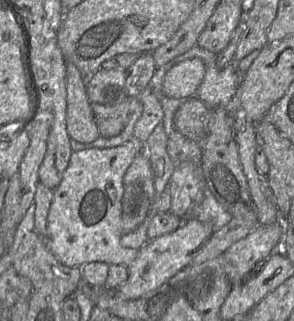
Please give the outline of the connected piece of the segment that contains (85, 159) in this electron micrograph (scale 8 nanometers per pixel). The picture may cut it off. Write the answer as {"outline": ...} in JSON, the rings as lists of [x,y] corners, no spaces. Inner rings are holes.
{"outline":[[[134,136],[124,144],[112,148],[88,148],[72,151],[69,164],[63,173],[59,185],[53,191],[53,200],[47,218],[47,233],[44,241],[48,249],[64,265],[80,267],[89,262],[130,265],[139,250],[125,248],[120,244],[121,238],[121,200],[124,192],[123,177],[138,153],[142,144]]]}

